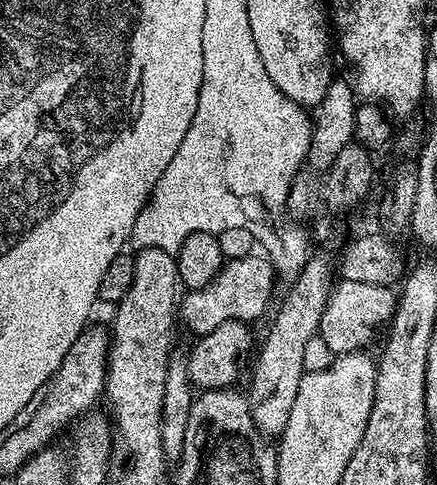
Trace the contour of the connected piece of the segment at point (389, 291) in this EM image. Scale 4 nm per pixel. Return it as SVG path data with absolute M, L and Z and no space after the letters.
M341 280L340 283L332 289L329 295L329 301L326 309L323 310L319 334L323 342L330 347L334 354L348 352L359 352L368 349L368 344L378 336L379 333L388 325L393 318L393 312L397 309L398 293L392 287L380 284L371 286L371 282L351 282L350 280Z

